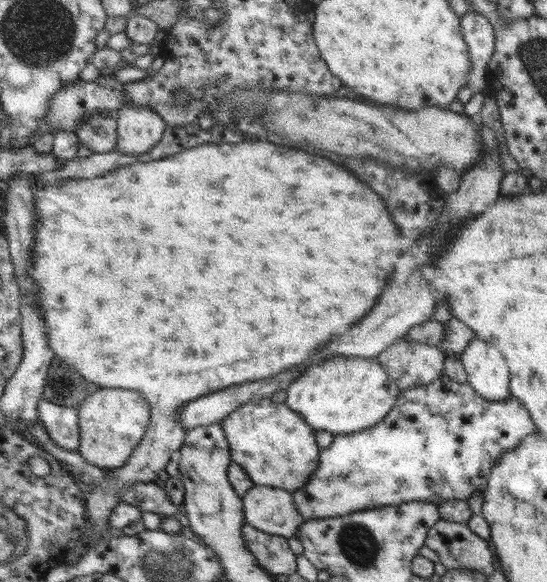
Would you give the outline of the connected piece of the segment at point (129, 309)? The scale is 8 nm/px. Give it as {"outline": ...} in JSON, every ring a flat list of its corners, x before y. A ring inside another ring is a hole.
{"outline":[[241,141,238,145,230,142,202,144,164,159,138,160,132,165,107,172,104,176,88,179,68,178,56,182,53,186,36,187,33,196,37,210,37,223,41,232,38,233,33,247,34,268,30,269,30,276,34,278,34,282,42,292,40,293,42,302,39,305,46,316,47,334,52,351,62,361,78,369,88,381,98,383,100,387,130,389,142,393,152,409,152,420,145,439,134,450,129,463,125,467,107,469,109,471,107,479,86,491,90,526,90,532,84,536,86,542,90,542,91,532,99,535,110,527,110,516,114,508,122,502,121,491,126,486,136,482,156,481,158,473,166,469,172,453,183,448,187,431,177,415,185,407,185,403,244,382,269,380,286,370,304,364,305,361,316,361,317,351,320,348,332,343,336,337,340,337,350,327,360,323,360,319,372,311,372,307,378,303,378,295,382,293,382,285,388,283,388,277,394,271,394,269,384,269,384,265,380,267,380,255,384,251,382,249,384,243,394,243,394,235,398,233,398,227,394,225,384,199,376,195,370,187,366,187,360,179,356,179,354,173,332,163,330,159,310,155,310,153,300,153,296,149,280,147,266,141,256,141,256,143]]}

